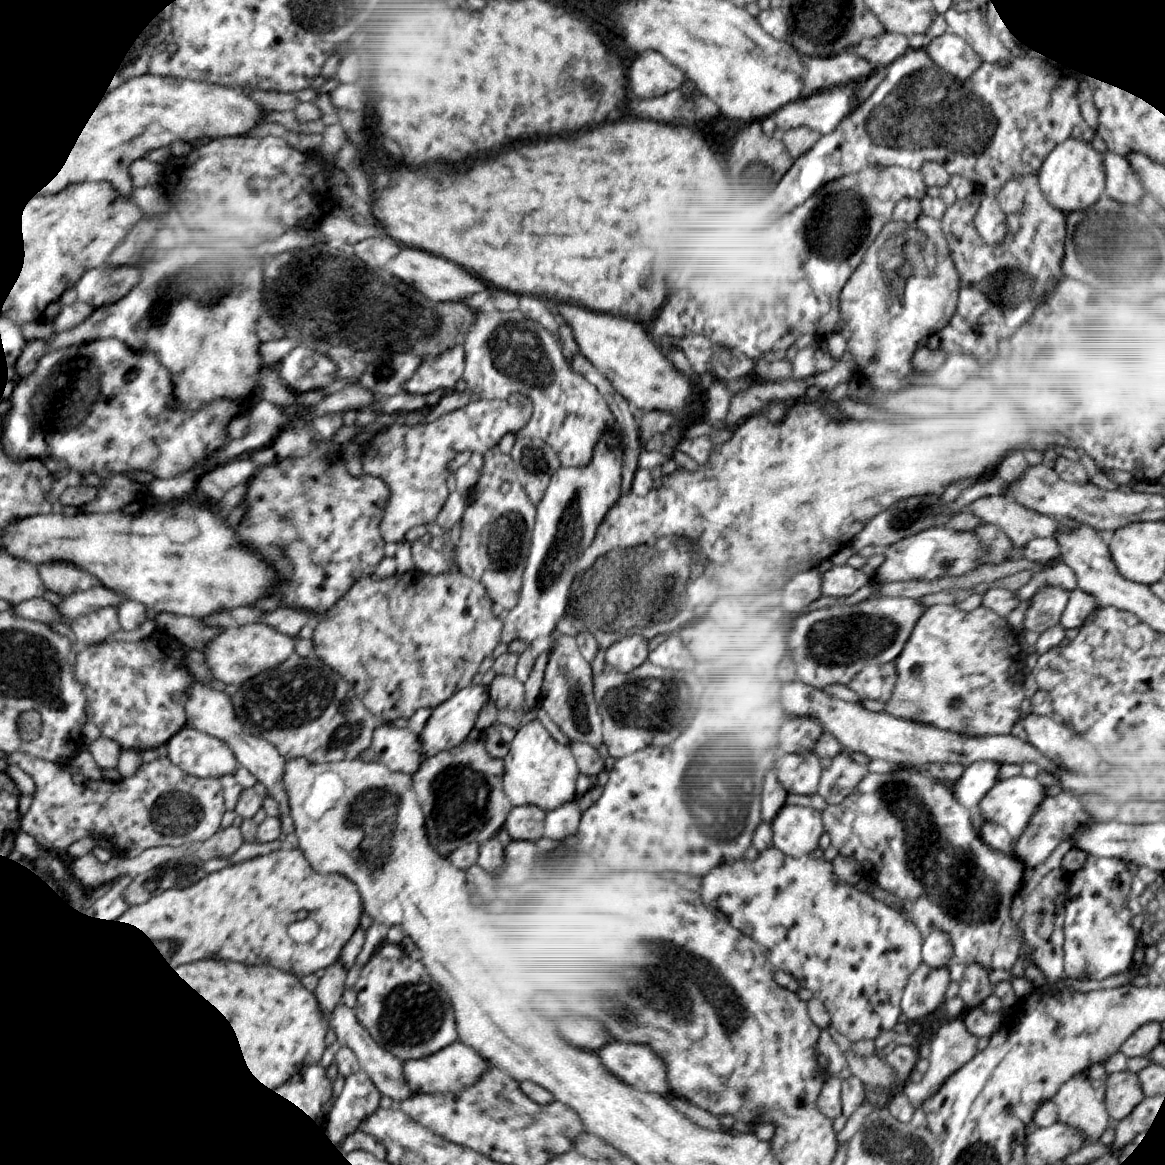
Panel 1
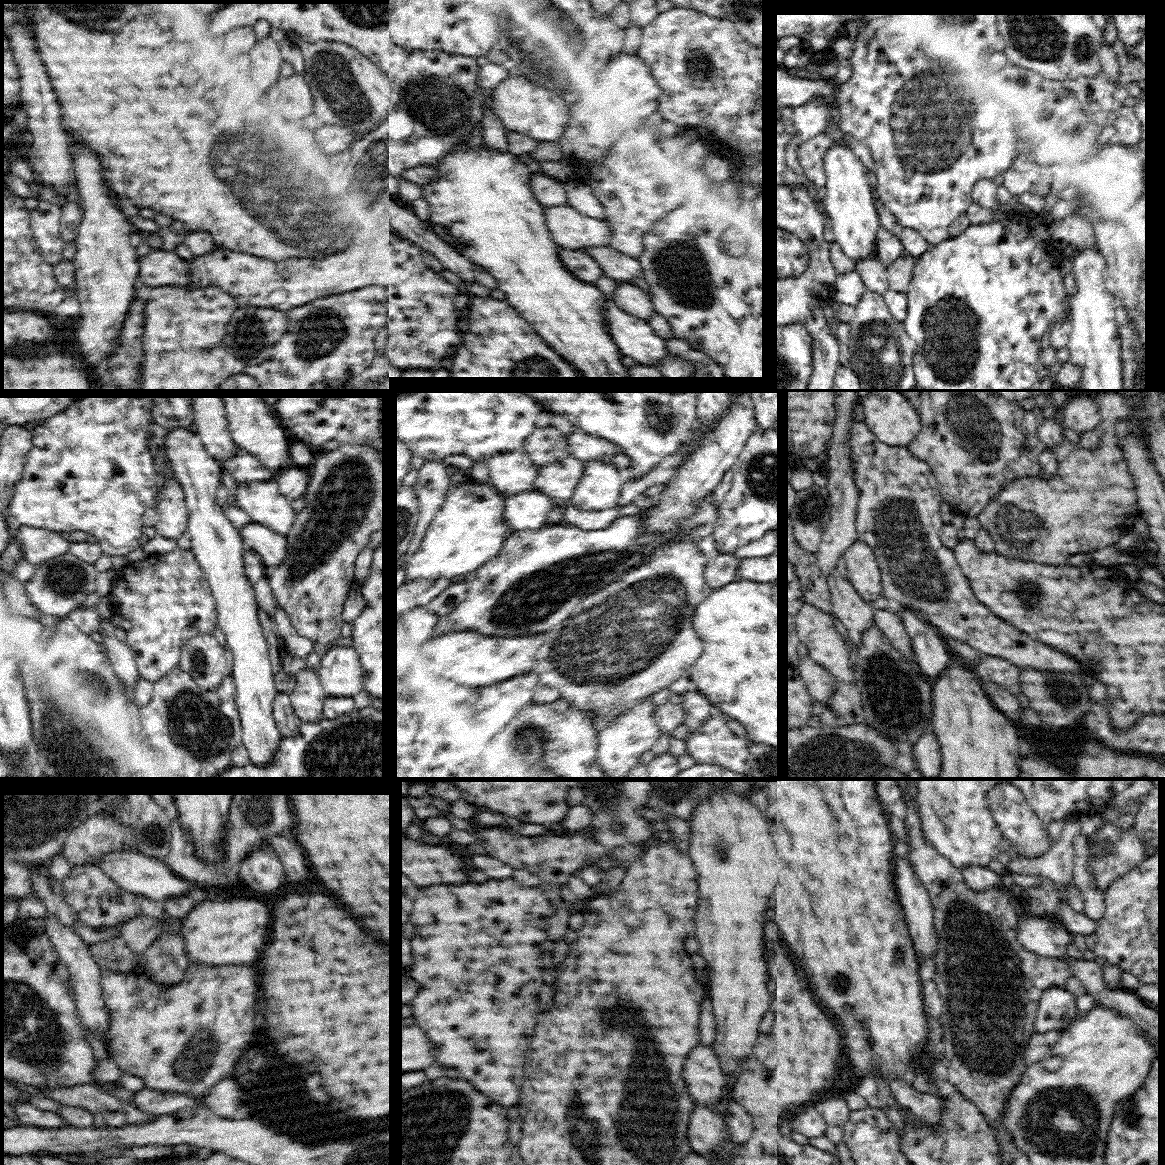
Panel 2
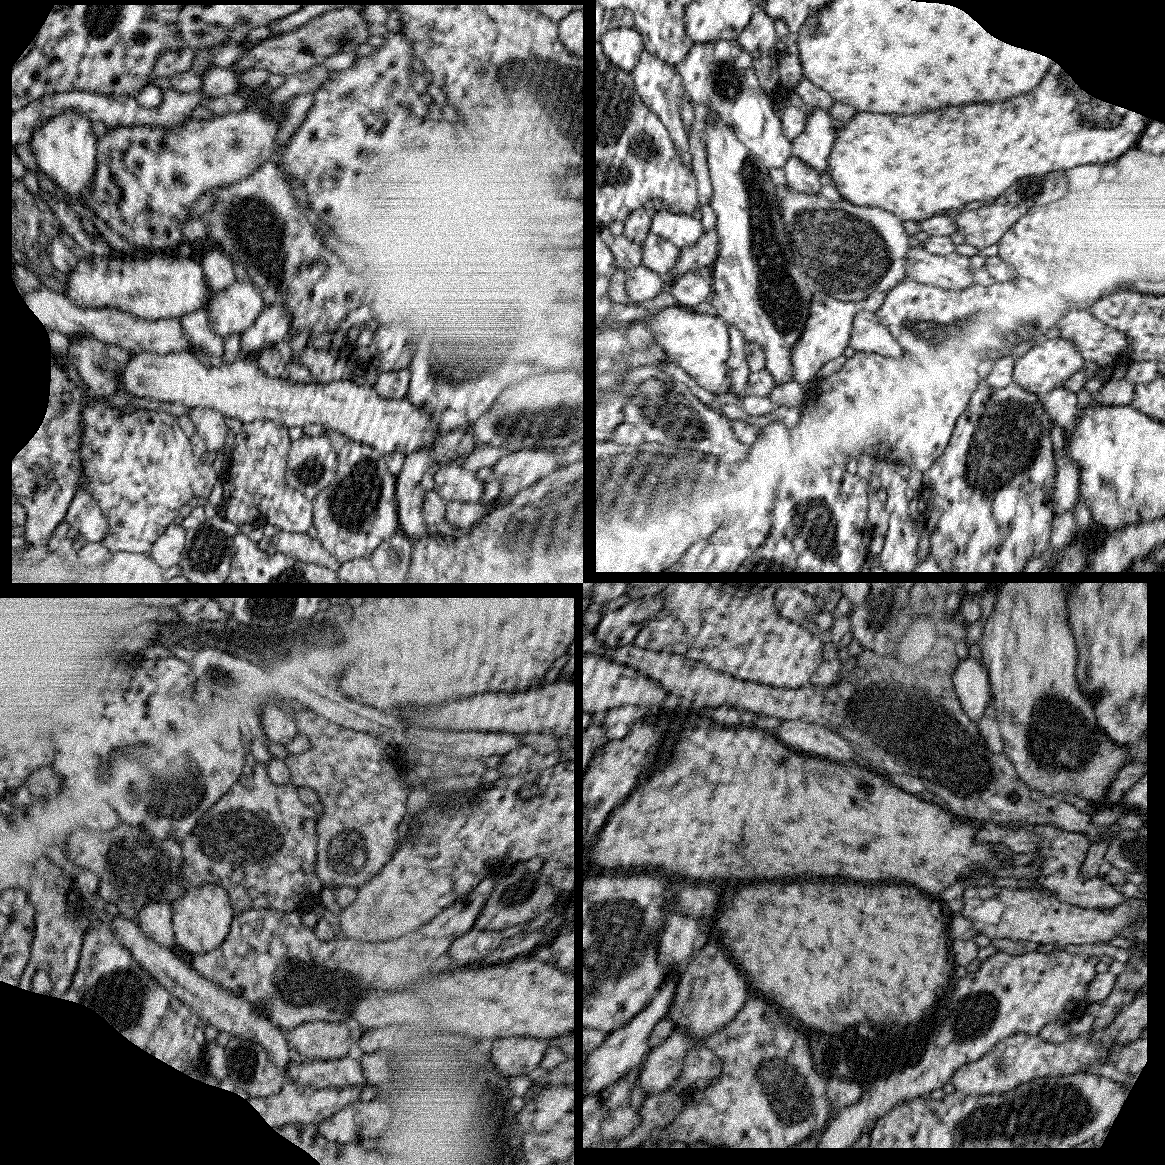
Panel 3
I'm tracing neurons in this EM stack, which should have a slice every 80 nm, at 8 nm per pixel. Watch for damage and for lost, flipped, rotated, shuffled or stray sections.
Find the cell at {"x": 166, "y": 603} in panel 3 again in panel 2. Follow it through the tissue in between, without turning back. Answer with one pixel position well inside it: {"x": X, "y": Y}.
{"x": 14, "y": 590}

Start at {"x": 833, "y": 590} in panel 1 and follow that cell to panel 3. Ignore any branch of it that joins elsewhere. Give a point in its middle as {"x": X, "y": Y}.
{"x": 361, "y": 573}

